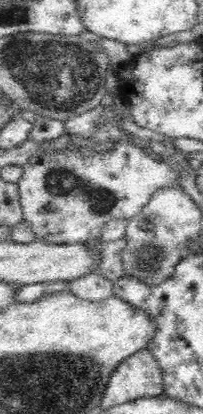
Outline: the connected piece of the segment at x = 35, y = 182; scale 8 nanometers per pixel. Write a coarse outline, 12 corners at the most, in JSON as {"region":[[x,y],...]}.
{"region":[[131,143],[30,158],[23,216],[50,244],[101,238],[176,169]]}

